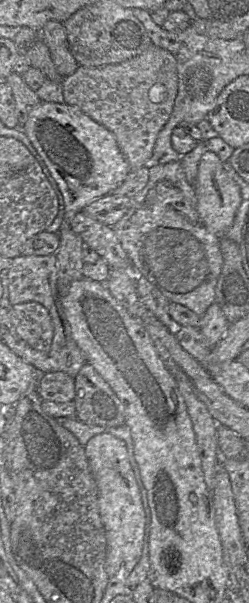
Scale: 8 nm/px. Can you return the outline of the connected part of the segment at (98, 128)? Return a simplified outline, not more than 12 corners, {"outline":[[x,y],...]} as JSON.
{"outline":[[41,101],[22,130],[65,204],[61,228],[131,168],[78,107]]}

